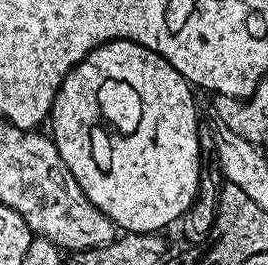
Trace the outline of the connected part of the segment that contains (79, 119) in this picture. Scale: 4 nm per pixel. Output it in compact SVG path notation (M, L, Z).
M109 41L100 45L98 49L92 49L76 67L63 79L63 83L57 92L57 98L53 100L51 110L51 122L53 121L53 133L51 140L57 153L63 159L67 171L79 183L83 195L93 204L107 219L117 224L118 230L125 233L156 233L165 231L165 228L174 221L180 222L197 198L197 184L201 178L203 168L203 156L201 157L201 141L197 138L197 109L193 103L193 92L188 81L171 63L167 63L158 53L152 53L147 47L136 45L134 41Z

